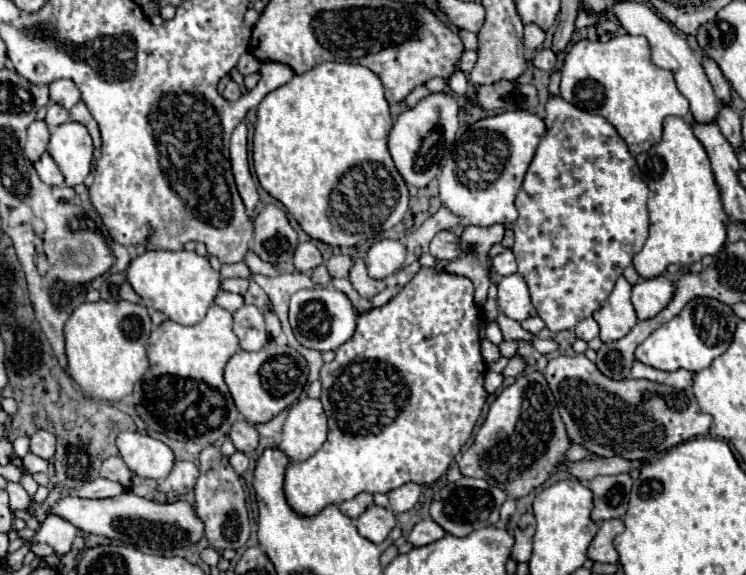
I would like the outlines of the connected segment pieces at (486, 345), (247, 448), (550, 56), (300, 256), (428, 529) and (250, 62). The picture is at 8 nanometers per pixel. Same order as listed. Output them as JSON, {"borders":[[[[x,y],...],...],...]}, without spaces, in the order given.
{"borders":[[[[484,338],[482,340],[482,356],[484,356],[486,362],[494,362],[494,360],[500,358],[500,350],[498,350],[496,344],[492,344],[488,338]]],[[[236,422],[230,430],[230,438],[234,442],[234,446],[244,452],[244,454],[250,454],[252,450],[258,448],[258,432],[256,428],[250,424],[250,422]]],[[[540,50],[534,58],[534,66],[546,72],[554,72],[556,68],[556,54],[552,50]]],[[[300,242],[298,248],[296,248],[296,254],[294,254],[294,266],[296,266],[296,270],[308,274],[316,266],[320,266],[320,264],[322,264],[320,250],[312,242]]],[[[422,520],[408,534],[408,542],[412,546],[426,546],[426,544],[432,544],[432,542],[440,540],[444,534],[446,534],[444,528],[440,528],[434,520]]],[[[246,52],[246,54],[242,54],[240,56],[240,60],[238,60],[238,72],[242,74],[242,76],[248,76],[248,74],[254,74],[254,72],[258,72],[258,68],[260,68],[260,62],[250,54],[250,52]]]]}

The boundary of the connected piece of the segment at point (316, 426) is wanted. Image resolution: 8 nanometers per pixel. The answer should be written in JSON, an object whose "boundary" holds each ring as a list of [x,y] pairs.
{"boundary":[[[306,398],[290,406],[278,448],[290,458],[290,462],[302,462],[326,442],[326,432],[328,426],[322,402]]]}

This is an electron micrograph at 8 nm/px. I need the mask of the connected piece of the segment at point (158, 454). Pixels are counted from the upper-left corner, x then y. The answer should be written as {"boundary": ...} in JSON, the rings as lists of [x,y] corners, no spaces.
{"boundary":[[[120,432],[116,438],[116,446],[126,466],[140,478],[160,480],[168,476],[174,466],[172,450],[164,442],[154,440],[146,434]]]}

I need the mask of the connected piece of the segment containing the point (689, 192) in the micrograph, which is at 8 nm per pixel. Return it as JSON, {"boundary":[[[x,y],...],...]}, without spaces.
{"boundary":[[[668,116],[664,120],[664,136],[660,144],[652,146],[648,152],[642,152],[636,156],[636,162],[640,166],[642,180],[646,182],[650,196],[648,196],[648,210],[650,210],[650,236],[644,244],[644,248],[634,256],[634,268],[644,278],[660,276],[668,264],[680,264],[690,266],[694,262],[700,262],[704,256],[714,256],[720,252],[720,248],[726,242],[726,226],[730,222],[728,214],[722,208],[720,192],[714,182],[710,160],[700,144],[700,140],[694,136],[692,126],[684,122],[684,118]]]}

